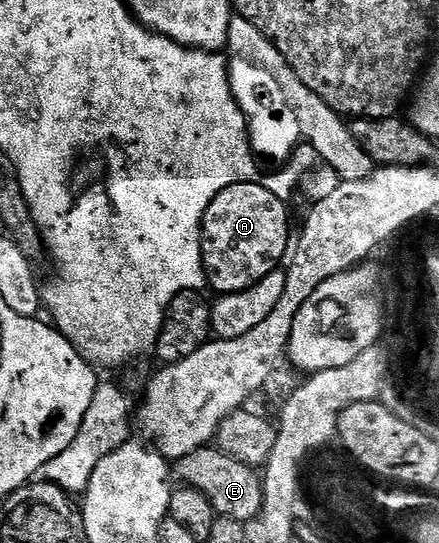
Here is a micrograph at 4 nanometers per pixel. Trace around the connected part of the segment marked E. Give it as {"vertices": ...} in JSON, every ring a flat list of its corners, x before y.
{"vertices":[[207,447,192,451,192,455,184,455,176,463,176,477,178,477,183,486,199,489,201,493,207,497,212,503,215,514,218,517,227,517,228,519,236,519,243,523,254,523,262,516,262,486,263,478,256,472,255,466,246,465,240,458,234,458,230,454,226,454,224,450,217,447]]}

